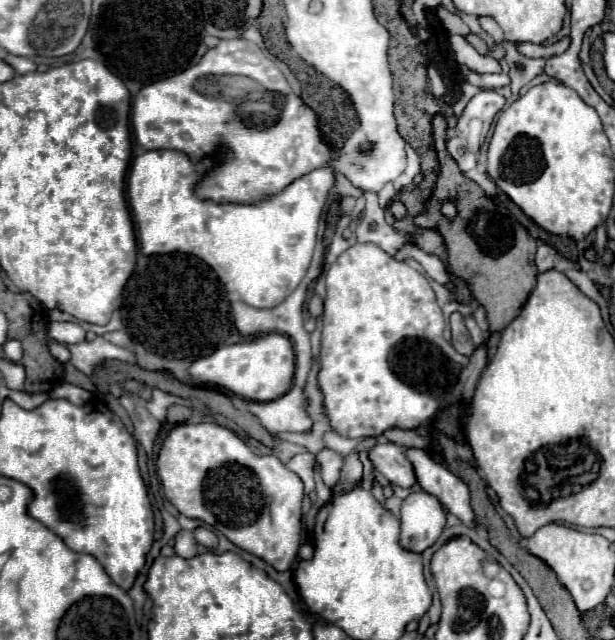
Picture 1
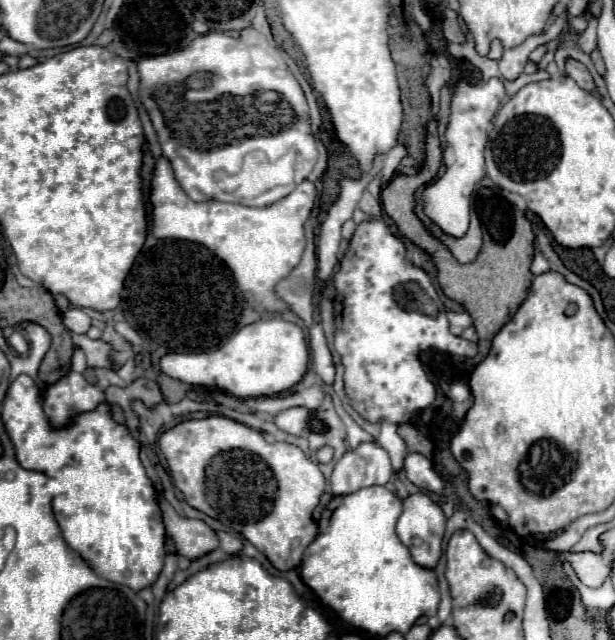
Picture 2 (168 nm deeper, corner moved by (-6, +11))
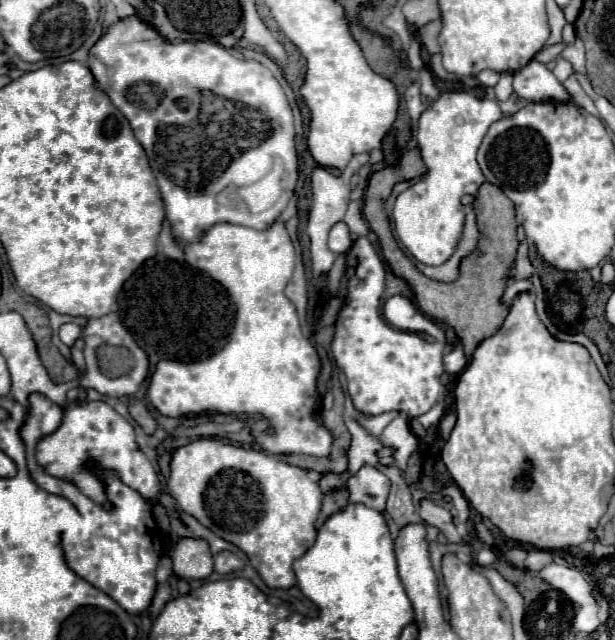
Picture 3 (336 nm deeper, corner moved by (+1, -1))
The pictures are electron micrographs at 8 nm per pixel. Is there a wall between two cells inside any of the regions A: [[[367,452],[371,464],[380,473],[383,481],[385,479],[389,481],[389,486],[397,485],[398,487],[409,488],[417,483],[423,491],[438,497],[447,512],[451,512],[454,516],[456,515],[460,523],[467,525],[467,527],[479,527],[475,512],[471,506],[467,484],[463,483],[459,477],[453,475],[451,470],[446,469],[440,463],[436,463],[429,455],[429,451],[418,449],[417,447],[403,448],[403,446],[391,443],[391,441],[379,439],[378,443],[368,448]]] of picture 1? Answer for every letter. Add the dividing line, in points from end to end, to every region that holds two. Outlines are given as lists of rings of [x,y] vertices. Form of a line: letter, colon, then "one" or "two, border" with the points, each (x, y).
A: two, border (405, 448), (404, 454), (412, 466), (416, 482)

